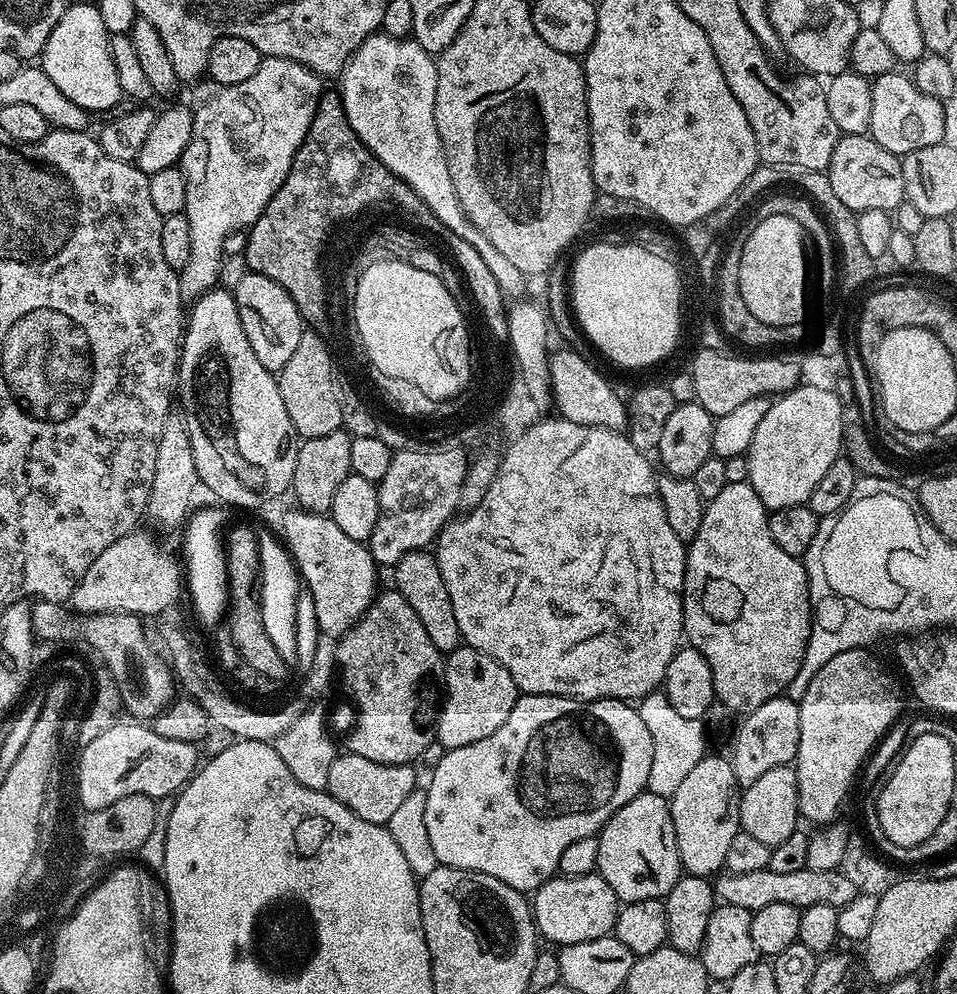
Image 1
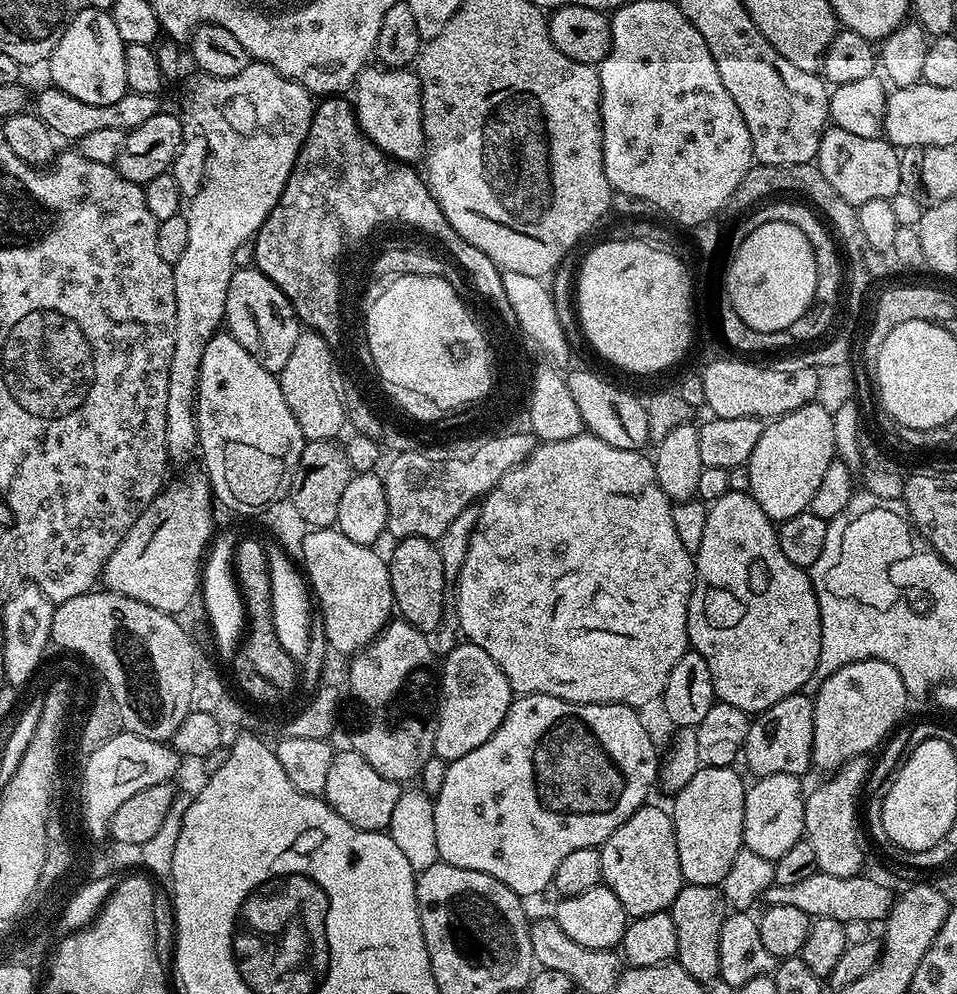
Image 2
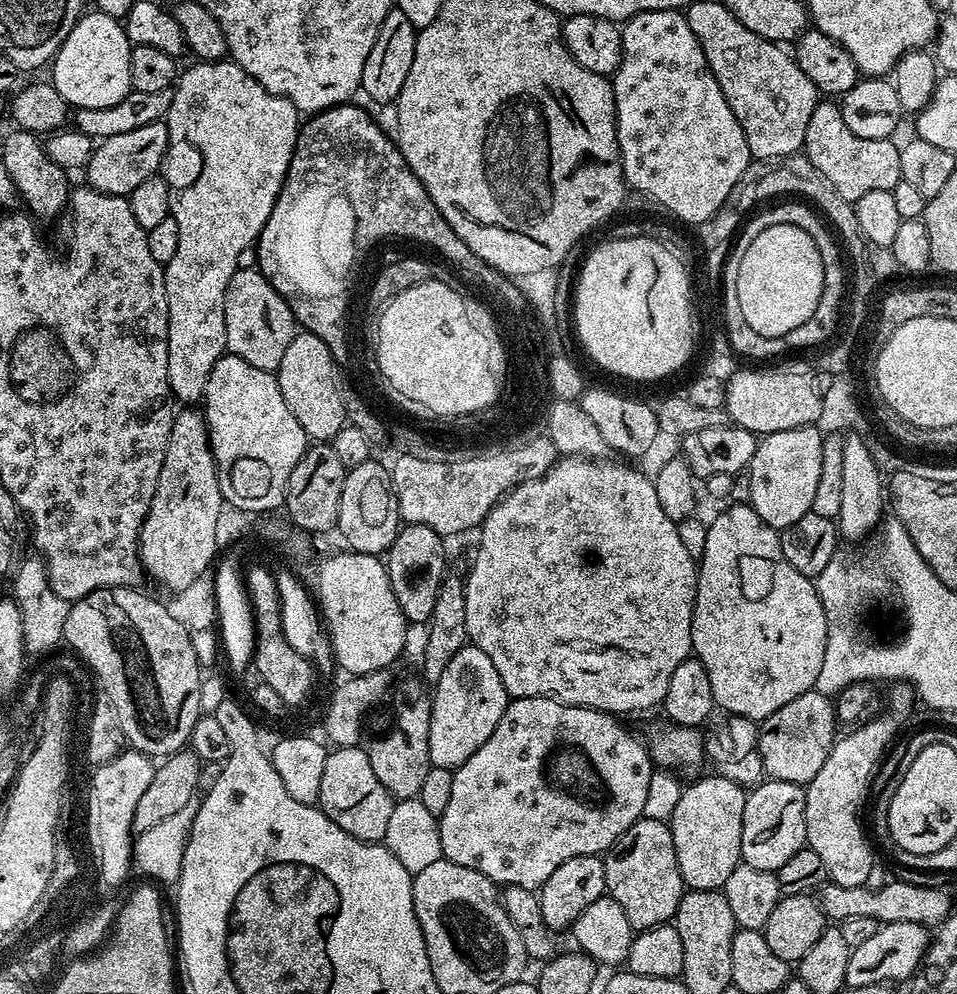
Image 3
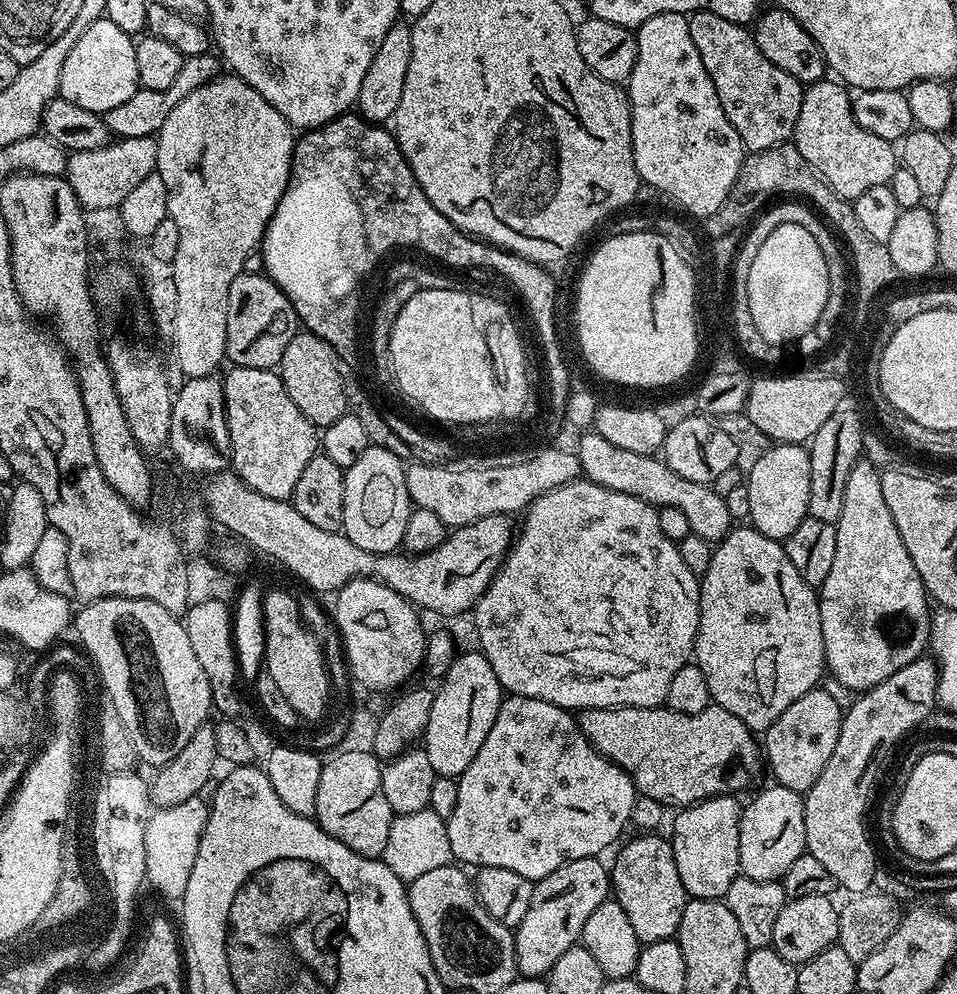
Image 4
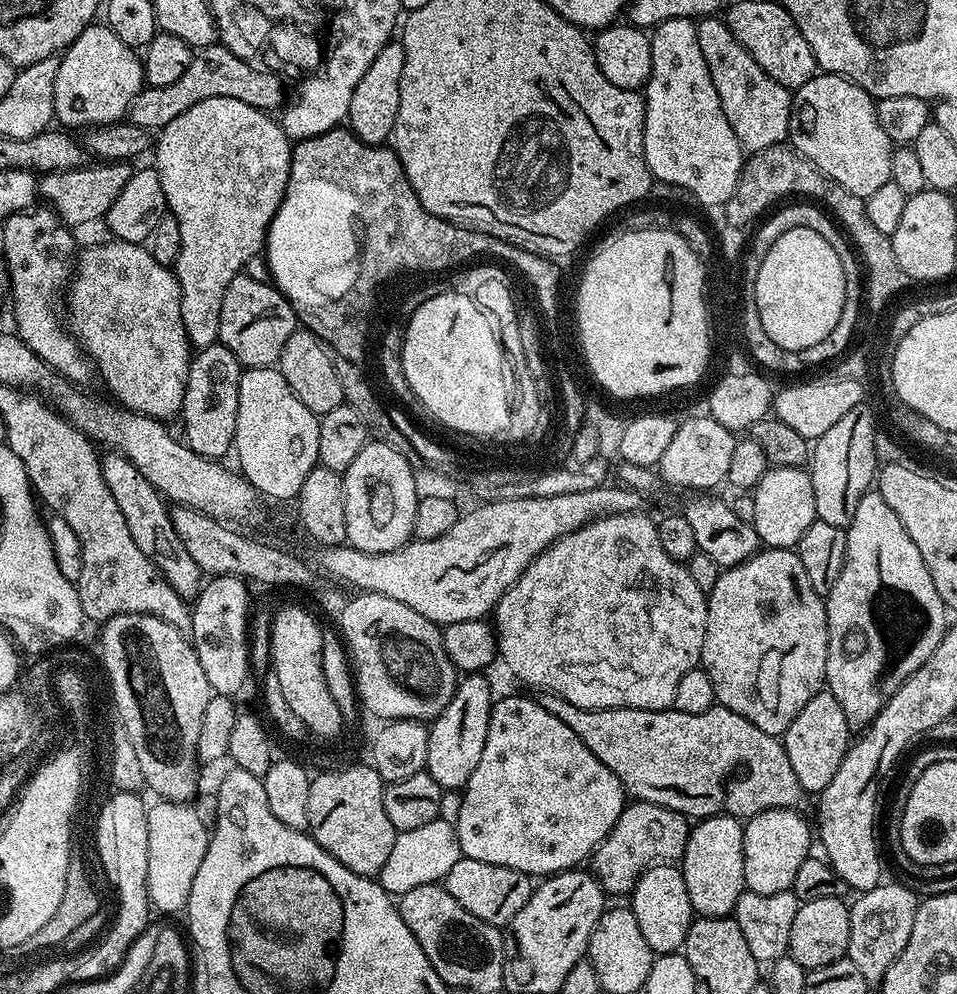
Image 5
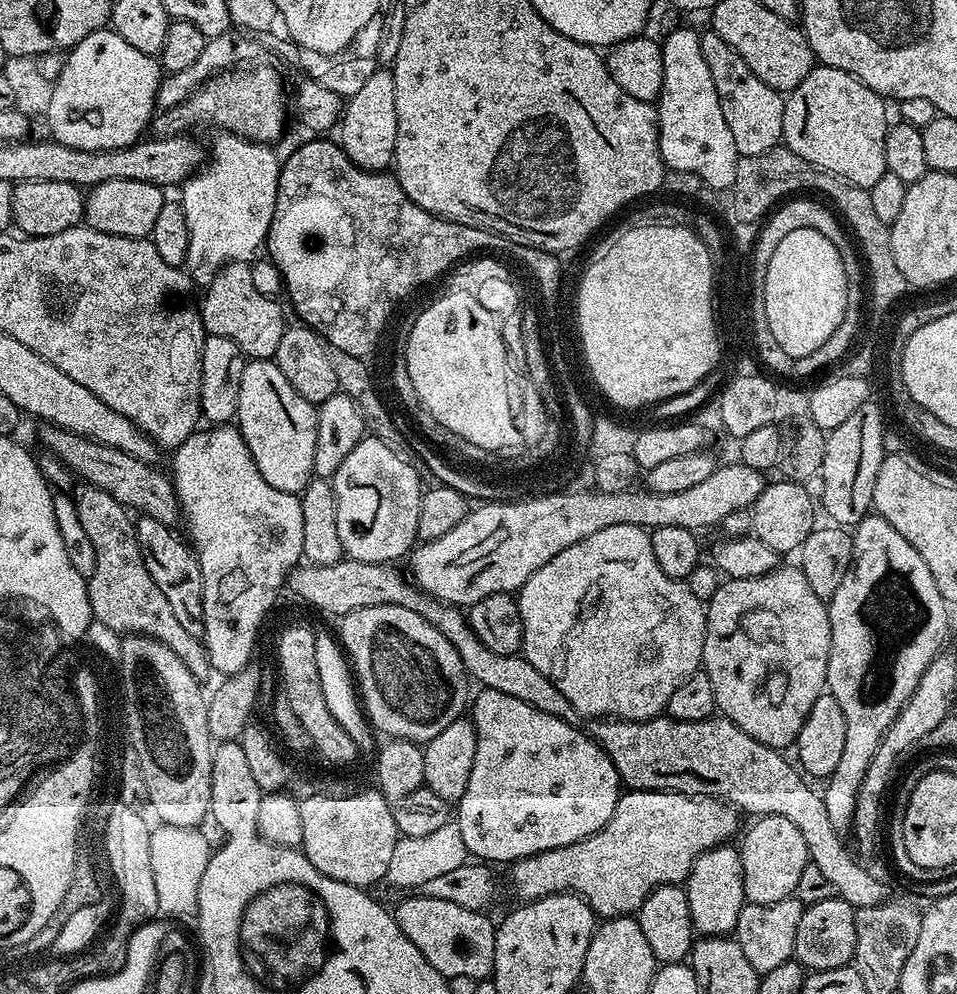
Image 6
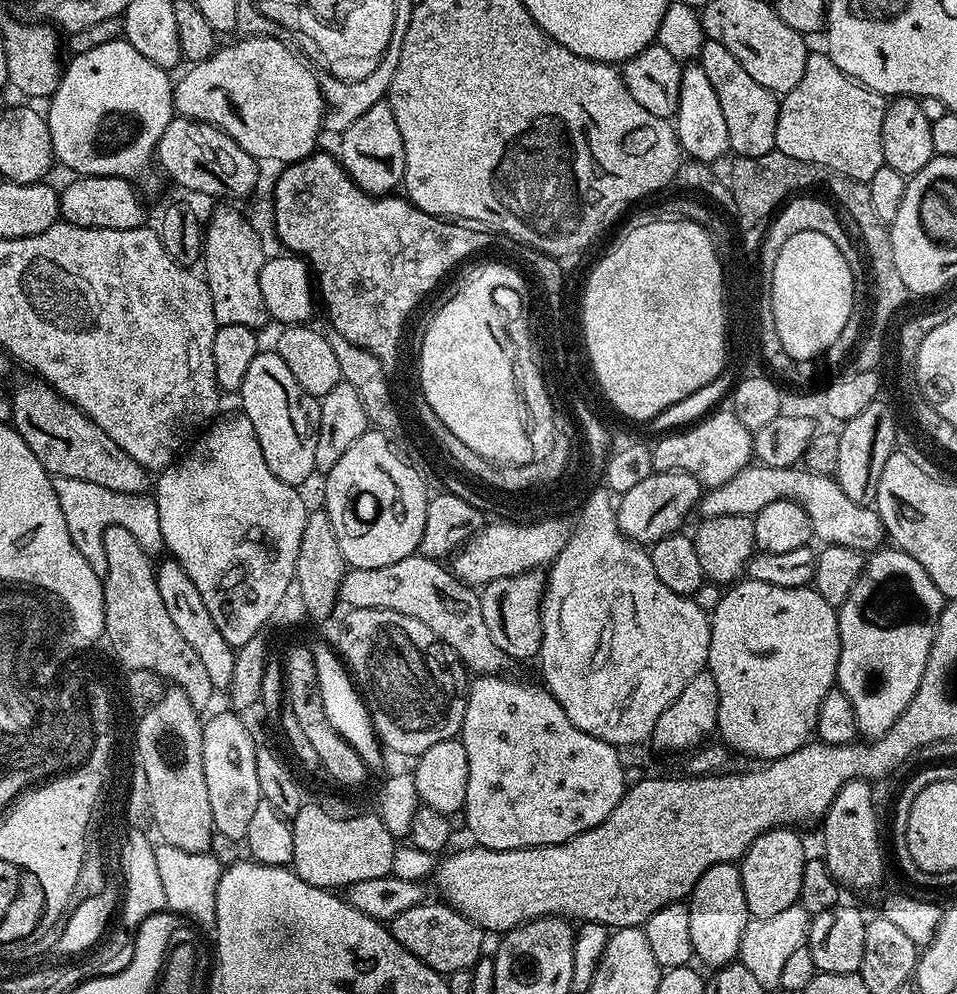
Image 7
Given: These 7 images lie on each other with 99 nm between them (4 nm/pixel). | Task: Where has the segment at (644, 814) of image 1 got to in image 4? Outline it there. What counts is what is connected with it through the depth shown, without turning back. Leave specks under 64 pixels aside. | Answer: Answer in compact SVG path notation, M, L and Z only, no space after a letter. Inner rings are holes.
M636 834L610 864L610 892L626 910L626 918L641 945L673 939L682 922L682 910L690 899L688 891L678 878L674 850L660 834Z

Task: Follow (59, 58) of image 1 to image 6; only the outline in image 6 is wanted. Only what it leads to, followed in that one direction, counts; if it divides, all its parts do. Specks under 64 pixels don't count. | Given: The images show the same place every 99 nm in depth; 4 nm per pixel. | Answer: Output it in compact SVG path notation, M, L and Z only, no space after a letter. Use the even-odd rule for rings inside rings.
M111 30L82 38L65 56L68 57L60 73L54 76L46 115L51 139L74 150L94 152L128 148L137 143L157 111L156 91L162 79L157 57L134 50L126 38Z

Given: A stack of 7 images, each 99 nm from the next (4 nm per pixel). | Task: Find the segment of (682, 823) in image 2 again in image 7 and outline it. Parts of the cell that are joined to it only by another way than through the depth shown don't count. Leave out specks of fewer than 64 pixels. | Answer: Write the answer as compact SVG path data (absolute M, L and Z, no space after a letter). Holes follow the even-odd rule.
M735 863L710 866L694 886L687 901L690 914L690 942L697 961L719 970L739 957L742 930L746 930L748 907L742 886L742 874Z

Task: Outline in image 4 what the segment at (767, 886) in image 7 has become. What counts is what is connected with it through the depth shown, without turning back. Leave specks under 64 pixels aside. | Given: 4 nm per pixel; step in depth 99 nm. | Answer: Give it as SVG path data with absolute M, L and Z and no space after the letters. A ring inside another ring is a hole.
M764 788L749 804L743 805L738 830L738 862L741 873L755 880L779 881L790 870L790 865L806 850L806 822L804 821L803 795L789 788Z

